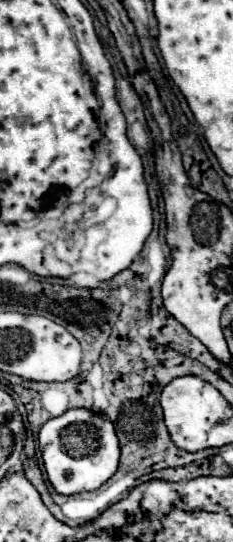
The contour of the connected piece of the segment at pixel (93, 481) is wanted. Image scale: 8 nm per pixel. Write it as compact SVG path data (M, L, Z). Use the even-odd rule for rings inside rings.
M71 408L65 414L51 418L39 430L39 448L43 452L49 482L59 494L75 494L81 490L97 490L119 466L119 440L109 416L87 408Z

